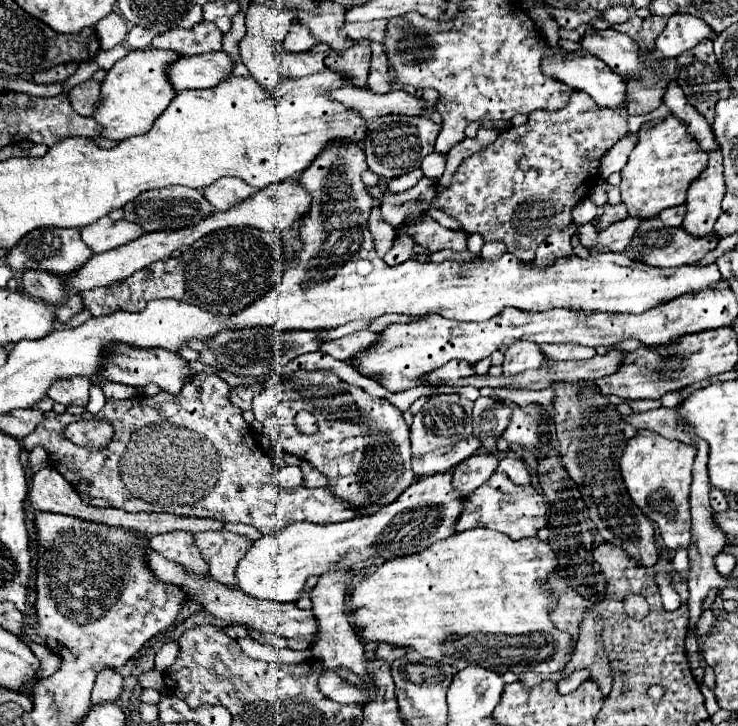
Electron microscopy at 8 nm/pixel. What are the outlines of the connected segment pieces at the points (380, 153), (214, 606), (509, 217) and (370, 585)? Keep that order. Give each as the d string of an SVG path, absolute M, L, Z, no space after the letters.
M384 115L368 125L368 133L364 137L364 153L370 171L380 175L382 179L392 179L404 173L410 173L420 167L422 159L434 151L434 141L440 131L428 117L404 117L404 115Z
M144 547L144 559L148 569L154 573L156 579L172 585L180 585L188 595L192 595L194 601L198 601L210 615L224 619L226 623L236 623L236 625L246 625L250 629L266 631L266 633L280 633L284 637L296 637L296 639L306 639L312 643L312 635L316 635L316 619L310 609L298 609L296 603L276 603L276 601L266 601L266 599L256 599L246 595L240 589L226 587L224 583L208 577L208 575L194 575L192 571L186 571L180 563L172 563L152 547Z
M576 91L576 93L572 95L568 107L564 107L564 109L560 109L560 111L534 111L534 113L530 113L530 117L528 117L528 121L526 121L524 125L520 125L520 127L510 127L508 131L500 131L500 133L498 133L498 139L496 139L492 145L488 145L486 149L482 149L482 151L470 155L468 159L464 159L462 165L460 165L460 167L456 169L456 173L452 175L450 185L448 185L448 187L438 187L434 203L436 203L444 213L448 213L448 215L454 217L456 221L460 221L466 233L482 233L486 241L490 241L490 239L504 241L506 247L510 249L510 253L518 255L518 259L530 261L532 255L534 255L534 251L536 251L536 247L538 247L554 229L566 227L566 225L572 221L572 217L570 217L572 207L574 207L578 201L582 201L582 199L590 193L590 183L594 183L594 181L598 179L600 157L602 157L614 143L618 143L622 137L626 137L626 133L628 133L626 117L628 117L626 111L608 111L606 107L596 107L596 103L592 103L592 97L590 97L590 95L584 95L584 91Z
M482 527L454 533L420 553L394 557L384 565L378 565L374 573L354 585L350 597L356 605L356 633L364 641L408 647L422 657L448 663L456 669L482 665L500 673L506 673L506 669L514 673L556 673L564 669L570 659L568 635L558 631L548 619L548 607L552 607L554 601L544 587L544 579L556 567L556 553L540 539L512 541L504 533Z

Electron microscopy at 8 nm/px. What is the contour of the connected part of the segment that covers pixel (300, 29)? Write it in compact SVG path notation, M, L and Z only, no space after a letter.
M292 23L292 25L290 25L290 31L288 31L286 37L284 37L284 49L286 49L288 53L308 51L308 49L312 49L314 45L316 45L316 41L312 39L310 31L308 31L304 25L300 25L300 23Z

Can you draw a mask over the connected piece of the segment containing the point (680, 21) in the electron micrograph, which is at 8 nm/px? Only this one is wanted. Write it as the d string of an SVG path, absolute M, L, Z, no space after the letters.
M676 13L668 19L666 29L656 37L654 47L662 57L678 57L710 35L712 31L704 21L692 15Z

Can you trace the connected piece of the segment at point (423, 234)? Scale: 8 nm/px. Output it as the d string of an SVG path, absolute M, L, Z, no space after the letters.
M432 217L420 219L414 227L408 229L414 235L414 241L428 251L438 249L452 249L452 251L466 251L468 235L464 231L452 231L438 225Z

